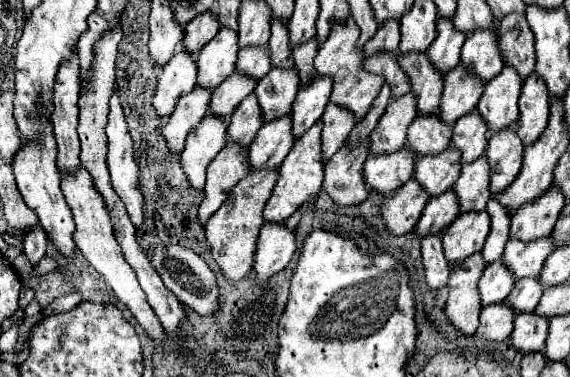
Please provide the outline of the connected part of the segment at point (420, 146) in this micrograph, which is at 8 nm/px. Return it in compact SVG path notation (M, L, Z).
M436 113L418 115L408 127L408 145L416 153L438 153L450 145L452 127L442 123Z

